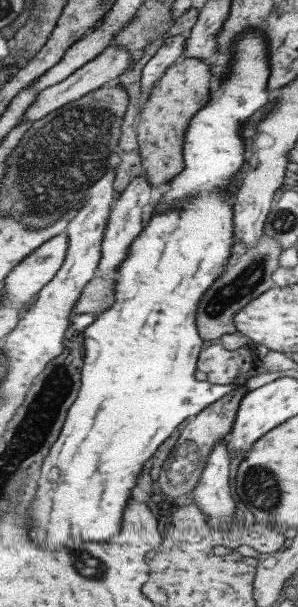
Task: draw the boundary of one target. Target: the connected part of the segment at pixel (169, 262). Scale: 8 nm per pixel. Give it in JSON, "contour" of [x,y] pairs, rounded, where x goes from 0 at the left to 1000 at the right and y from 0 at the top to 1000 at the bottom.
{"contour":[[[842,46],[809,53],[802,59],[789,59],[789,72],[782,72],[782,92],[768,102],[768,119],[762,129],[748,135],[711,138],[701,152],[701,165],[695,171],[681,171],[681,178],[668,178],[668,185],[654,185],[628,204],[628,216],[614,231],[614,272],[617,280],[607,280],[601,288],[560,301],[570,311],[560,313],[513,338],[523,343],[530,336],[591,336],[591,343],[557,348],[554,351],[517,353],[507,359],[480,362],[480,376],[473,382],[453,389],[453,399],[433,409],[433,425],[406,435],[403,458],[389,460],[393,474],[386,474],[386,501],[352,511],[326,527],[285,545],[285,596],[275,610],[275,638],[258,659],[245,664],[232,675],[221,697],[211,700],[185,731],[171,736],[161,750],[148,755],[134,773],[128,787],[128,802],[121,804],[117,822],[101,827],[97,835],[97,863],[104,863],[104,890],[117,890],[117,896],[144,896],[151,903],[171,906],[211,906],[225,903],[225,893],[238,890],[265,890],[265,893],[292,893],[305,898],[312,893],[329,896],[362,895],[366,890],[399,880],[413,870],[413,850],[423,847],[423,837],[433,834],[440,817],[453,815],[460,807],[453,797],[463,791],[466,778],[477,776],[480,764],[493,761],[493,755],[513,751],[513,745],[527,741],[527,735],[587,708],[587,702],[621,692],[628,685],[668,684],[701,666],[735,659],[742,652],[768,649],[775,643],[795,643],[802,634],[718,634],[695,628],[668,628],[648,623],[648,610],[654,610],[654,593],[661,593],[661,580],[674,577],[678,560],[668,557],[664,537],[658,535],[658,524],[664,514],[664,498],[674,486],[705,470],[735,456],[748,442],[762,437],[762,427],[775,420],[775,404],[789,397],[782,390],[782,366],[779,366],[779,343],[755,333],[755,325],[768,321],[768,310],[762,300],[789,283],[812,275],[815,267],[829,264],[826,255],[832,249],[822,247],[809,227],[799,226],[802,209],[815,208],[815,199],[842,191],[842,186],[883,176],[899,165],[906,165],[913,153],[896,150],[896,130],[903,129],[903,99],[896,99],[896,72],[889,72],[889,59],[883,53]]]}

